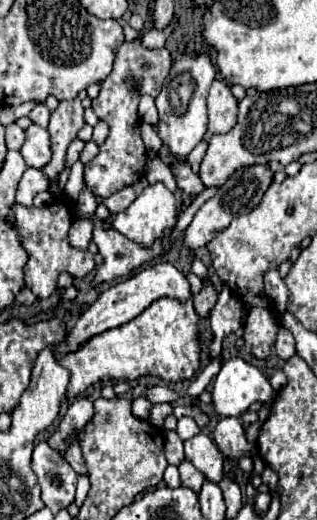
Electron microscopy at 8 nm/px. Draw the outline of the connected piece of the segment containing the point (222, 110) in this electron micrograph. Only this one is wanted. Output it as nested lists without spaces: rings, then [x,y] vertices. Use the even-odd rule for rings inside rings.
[[[216,79],[208,95],[208,133],[228,133],[236,125],[238,101],[224,79]]]

